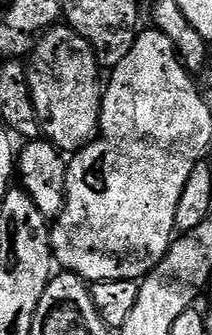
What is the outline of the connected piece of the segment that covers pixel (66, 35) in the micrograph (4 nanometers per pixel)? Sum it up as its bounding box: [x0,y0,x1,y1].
[27,23,103,155]

